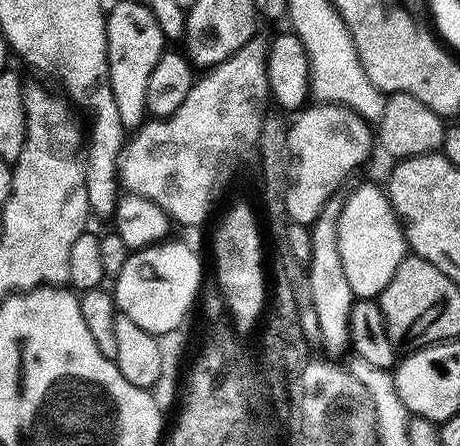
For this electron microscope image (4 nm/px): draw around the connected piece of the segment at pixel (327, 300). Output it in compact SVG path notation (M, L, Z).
M339 193L328 201L328 205L320 213L320 217L314 222L310 236L312 237L312 259L308 264L310 270L310 282L308 288L311 291L312 301L319 317L320 333L322 341L321 350L327 356L338 357L345 351L351 350L350 322L352 321L352 309L356 302L356 296L352 285L348 285L348 273L344 273L344 257L340 257L340 237L338 225L344 211L347 196Z

